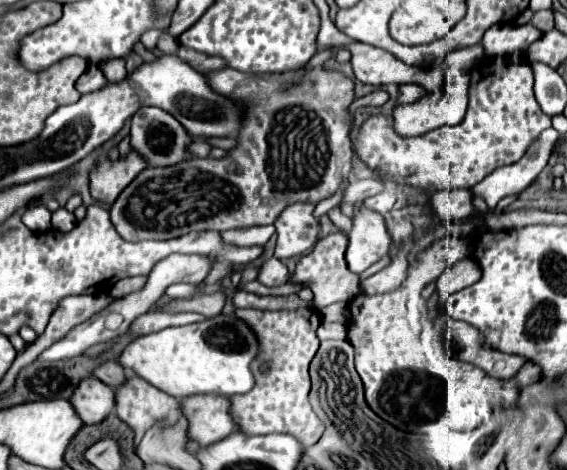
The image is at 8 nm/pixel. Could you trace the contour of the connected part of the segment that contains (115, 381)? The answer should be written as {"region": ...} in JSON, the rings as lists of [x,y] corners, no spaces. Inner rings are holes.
{"region":[[[106,362],[100,368],[94,370],[94,376],[98,380],[102,380],[104,384],[108,384],[110,388],[120,388],[126,382],[126,372],[118,362]]]}

